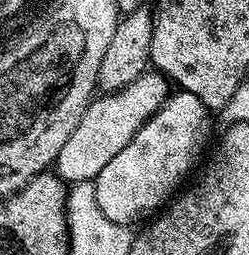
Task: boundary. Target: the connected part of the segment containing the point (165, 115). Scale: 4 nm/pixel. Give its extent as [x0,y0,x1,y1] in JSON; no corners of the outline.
[94,90,212,228]

